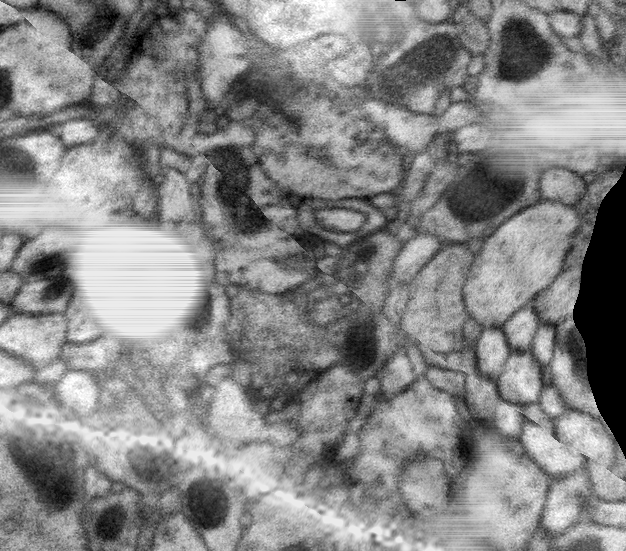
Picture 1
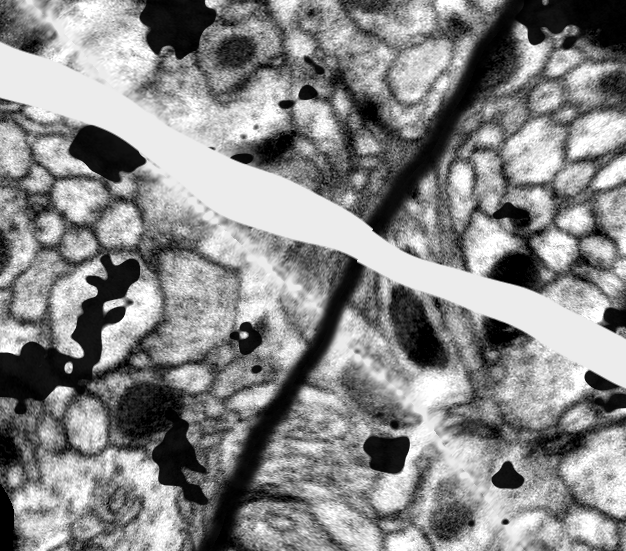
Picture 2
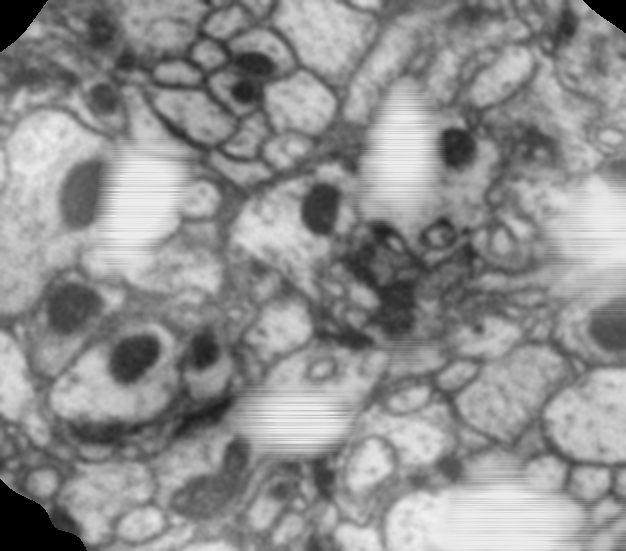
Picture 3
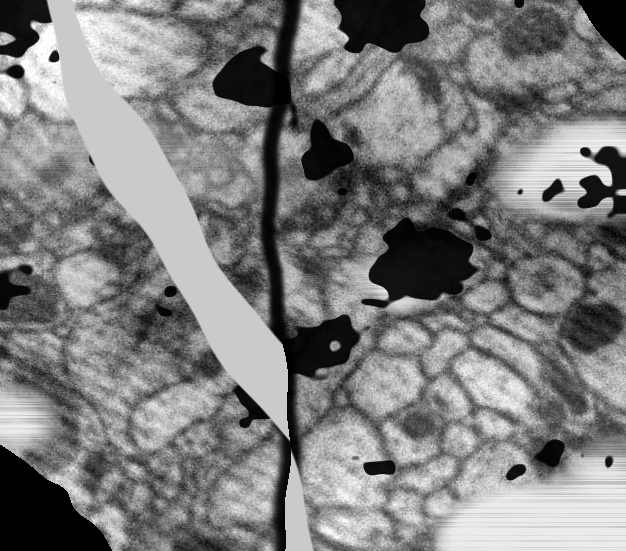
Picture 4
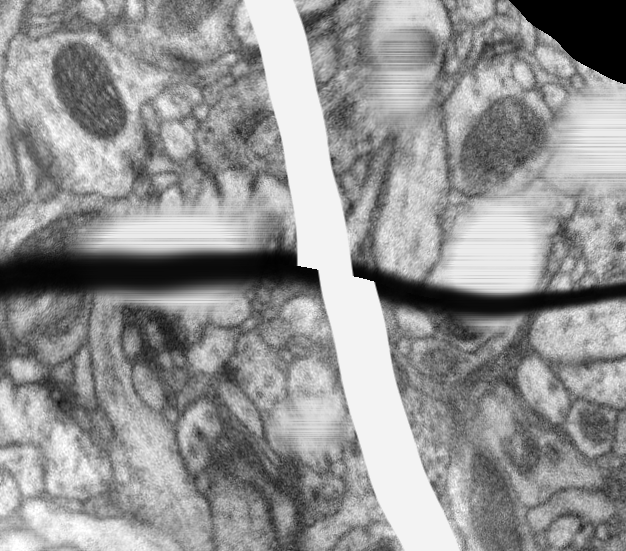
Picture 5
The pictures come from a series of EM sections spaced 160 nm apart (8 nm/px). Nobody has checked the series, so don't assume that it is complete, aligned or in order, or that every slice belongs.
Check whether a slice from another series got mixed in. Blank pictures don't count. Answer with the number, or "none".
5

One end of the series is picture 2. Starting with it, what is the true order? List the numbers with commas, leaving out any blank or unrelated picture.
2, 1, 3, 4

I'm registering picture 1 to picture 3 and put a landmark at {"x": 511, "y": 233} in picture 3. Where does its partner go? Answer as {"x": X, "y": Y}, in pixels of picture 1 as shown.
{"x": 329, "y": 208}

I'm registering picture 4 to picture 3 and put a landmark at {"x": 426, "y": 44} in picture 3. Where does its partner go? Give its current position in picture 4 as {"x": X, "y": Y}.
{"x": 243, "y": 467}

